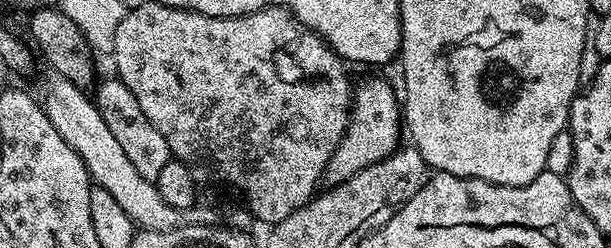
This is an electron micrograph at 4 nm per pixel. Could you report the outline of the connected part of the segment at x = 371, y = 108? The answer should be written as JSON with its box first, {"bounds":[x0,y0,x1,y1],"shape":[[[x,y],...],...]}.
{"bounds":[329,79,401,181],"shape":[[[383,79],[358,80],[353,91],[353,114],[347,124],[347,134],[333,153],[329,168],[330,178],[342,181],[353,177],[353,173],[361,173],[369,165],[379,163],[397,150],[399,143],[399,127],[401,131],[401,99]]]}

